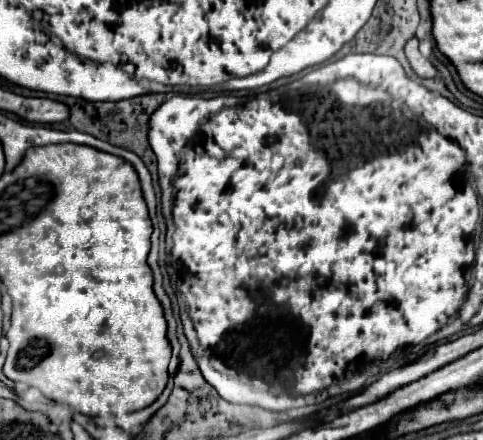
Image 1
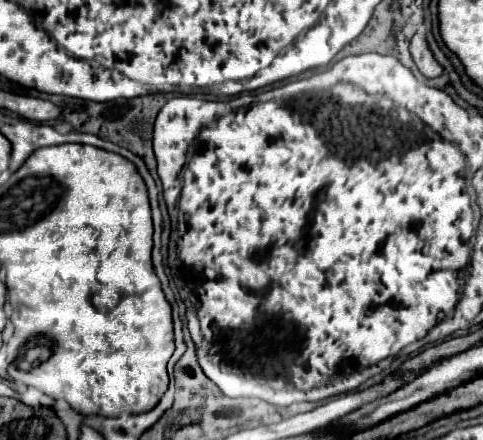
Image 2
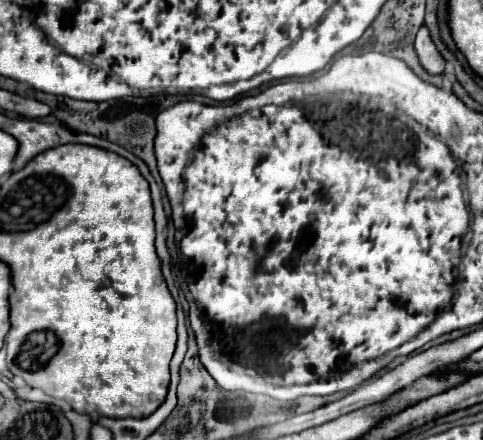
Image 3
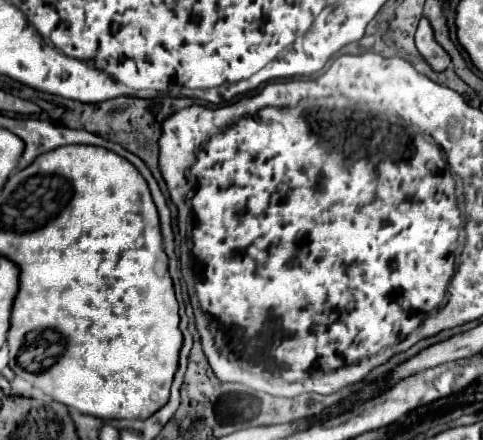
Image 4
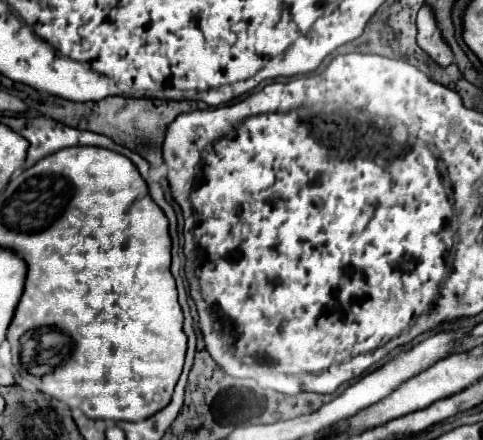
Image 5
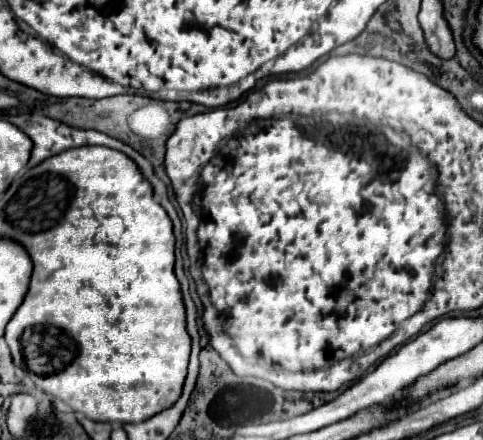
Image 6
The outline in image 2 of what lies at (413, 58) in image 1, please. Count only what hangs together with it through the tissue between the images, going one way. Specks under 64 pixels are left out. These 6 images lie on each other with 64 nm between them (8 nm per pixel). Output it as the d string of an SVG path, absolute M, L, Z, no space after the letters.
M416 34L416 36L412 38L412 42L410 42L410 54L412 54L416 66L420 68L420 72L422 72L424 76L436 78L436 76L442 74L444 68L436 62L436 58L434 58L434 54L432 54L432 50L430 50L430 46L428 46L428 42L426 42L424 36Z

